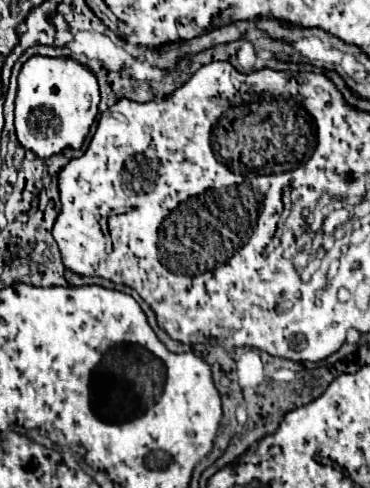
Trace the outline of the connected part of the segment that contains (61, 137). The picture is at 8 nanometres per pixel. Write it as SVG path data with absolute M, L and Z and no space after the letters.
M30 57L18 75L16 93L16 135L18 141L38 155L48 159L64 147L80 149L88 129L98 113L100 91L96 75L82 63L70 57Z

